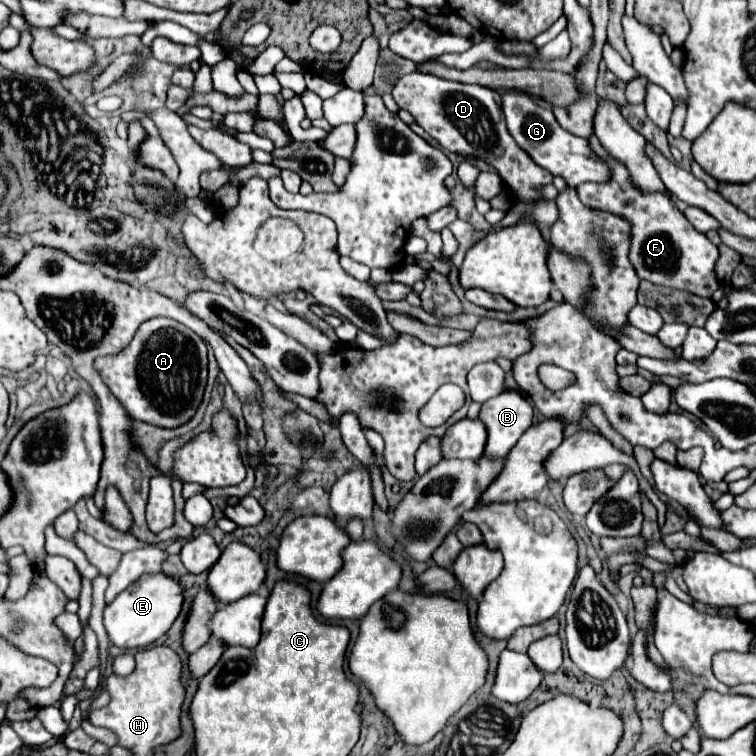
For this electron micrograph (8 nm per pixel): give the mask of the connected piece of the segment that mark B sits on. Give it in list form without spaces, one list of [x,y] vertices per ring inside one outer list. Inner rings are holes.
[[[504,391],[482,403],[480,421],[488,431],[484,455],[488,459],[504,459],[532,425],[532,407],[518,391]]]

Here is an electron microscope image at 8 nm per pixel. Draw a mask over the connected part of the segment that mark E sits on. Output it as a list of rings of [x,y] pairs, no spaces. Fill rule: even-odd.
[[[164,573],[144,575],[126,591],[122,591],[110,605],[104,609],[104,627],[112,645],[120,649],[138,649],[160,639],[182,607],[182,585]]]

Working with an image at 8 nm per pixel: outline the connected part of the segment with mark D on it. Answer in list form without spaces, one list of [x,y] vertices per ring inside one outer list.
[[[414,71],[410,75],[404,75],[394,85],[392,97],[398,107],[406,109],[416,119],[416,123],[426,133],[430,133],[444,149],[458,155],[484,159],[486,163],[496,167],[514,199],[538,201],[540,195],[536,193],[536,187],[552,183],[552,173],[536,165],[532,157],[528,157],[528,153],[524,153],[524,149],[520,149],[514,137],[508,133],[504,125],[500,95],[494,89]]]

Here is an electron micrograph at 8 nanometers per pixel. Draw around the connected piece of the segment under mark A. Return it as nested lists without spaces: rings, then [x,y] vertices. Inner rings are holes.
[[[162,317],[144,321],[132,343],[120,353],[94,361],[104,385],[128,415],[138,415],[138,419],[162,427],[182,425],[196,413],[206,385],[206,365],[206,343],[202,337],[186,325]]]

